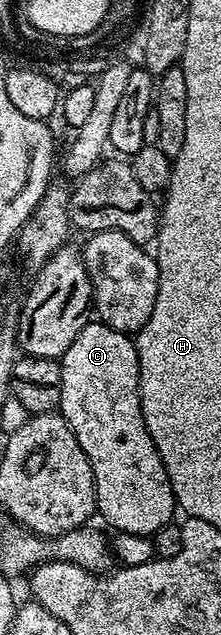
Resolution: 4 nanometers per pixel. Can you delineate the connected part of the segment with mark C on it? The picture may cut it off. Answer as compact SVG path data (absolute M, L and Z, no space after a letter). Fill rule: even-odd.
M101 321L87 322L80 329L76 341L62 354L62 380L60 381L60 413L72 429L80 449L88 457L94 474L96 511L114 526L115 532L127 531L133 535L153 536L167 526L176 512L174 490L168 473L160 461L160 453L144 425L142 402L138 392L140 365L134 339L125 331L112 329Z

